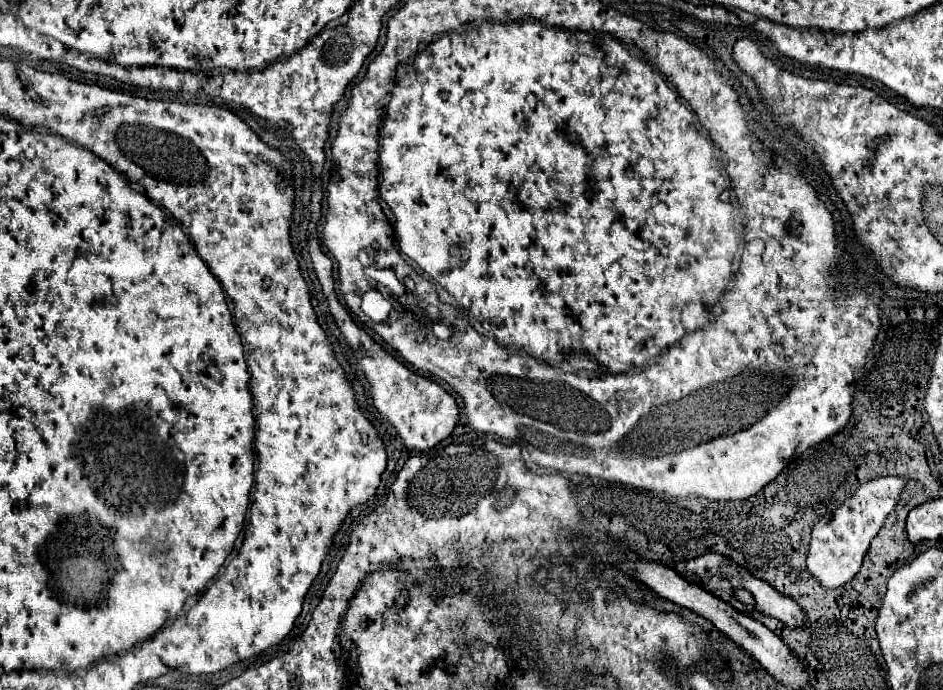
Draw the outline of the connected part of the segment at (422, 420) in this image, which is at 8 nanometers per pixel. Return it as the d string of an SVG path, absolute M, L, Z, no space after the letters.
M318 236L317 238L308 238L307 248L309 248L309 256L313 260L315 274L321 282L323 296L329 304L329 310L331 310L331 316L333 316L337 328L341 330L341 334L345 336L345 342L349 344L349 348L353 352L357 352L359 348L365 352L365 354L355 354L355 356L357 356L357 366L367 376L367 382L371 388L371 398L373 398L373 408L381 414L383 420L387 420L395 428L397 436L405 442L405 446L409 450L419 450L419 452L431 450L433 446L443 442L457 424L459 408L457 408L453 396L447 394L439 384L411 372L407 366L397 362L373 338L369 342L369 334L353 322L349 312L337 300L335 284L333 284L333 262L321 252Z

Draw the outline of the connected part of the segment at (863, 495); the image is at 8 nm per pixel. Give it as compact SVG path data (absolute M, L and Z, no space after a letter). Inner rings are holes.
M883 476L865 482L857 488L855 496L847 504L839 506L833 512L831 520L817 522L813 526L811 544L807 552L807 568L821 586L839 588L859 572L871 540L877 536L887 514L895 508L903 486L905 480L899 476Z

